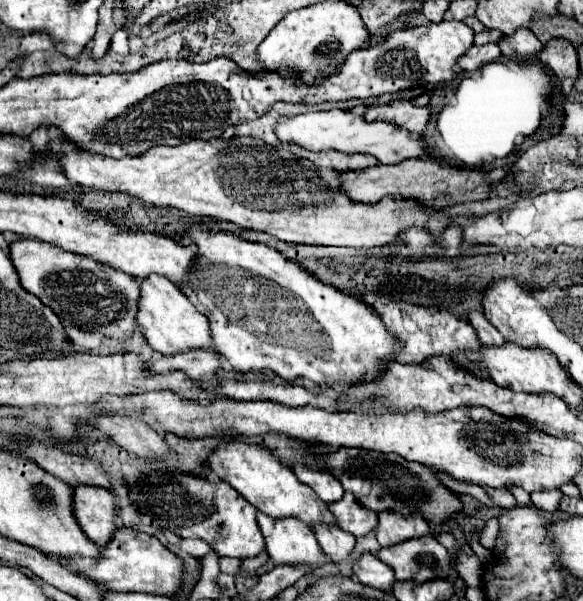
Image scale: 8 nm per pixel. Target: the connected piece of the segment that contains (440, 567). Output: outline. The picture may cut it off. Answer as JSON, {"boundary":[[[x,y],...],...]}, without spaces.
{"boundary":[[[432,536],[414,538],[412,542],[402,542],[400,546],[382,548],[378,558],[394,570],[400,582],[416,580],[418,584],[424,584],[430,580],[446,578],[452,568],[448,550]]]}

